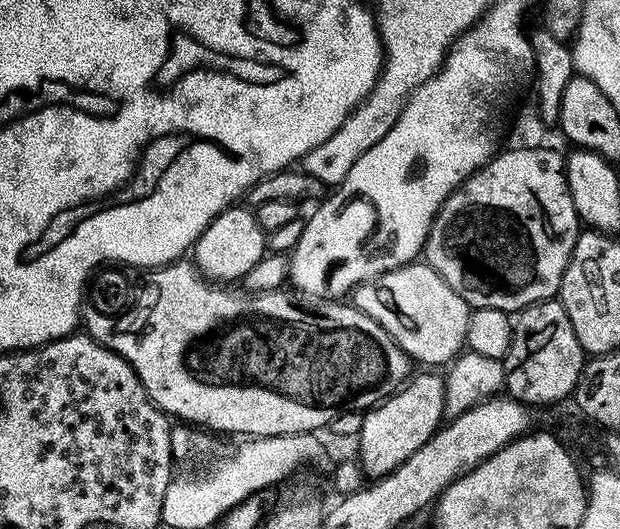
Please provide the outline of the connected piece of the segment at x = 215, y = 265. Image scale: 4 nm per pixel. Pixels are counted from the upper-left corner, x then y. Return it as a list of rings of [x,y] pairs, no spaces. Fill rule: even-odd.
[[[229,206],[209,222],[190,249],[200,275],[209,282],[240,282],[266,255],[266,231],[251,207]]]

